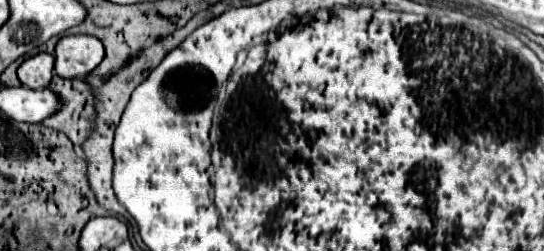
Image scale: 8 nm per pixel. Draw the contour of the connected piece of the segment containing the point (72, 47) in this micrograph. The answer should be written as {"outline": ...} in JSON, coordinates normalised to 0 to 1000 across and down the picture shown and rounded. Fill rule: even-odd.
{"outline":[[[125,139],[107,163],[99,227],[110,307],[158,307],[191,235],[191,179],[169,139]]]}

